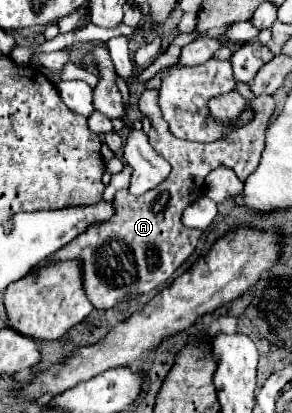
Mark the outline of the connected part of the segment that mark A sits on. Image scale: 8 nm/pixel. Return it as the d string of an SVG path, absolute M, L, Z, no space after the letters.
M144 91L140 97L140 111L152 119L152 129L148 133L148 141L156 153L160 153L168 163L172 165L170 175L166 181L162 181L158 187L150 189L148 193L134 197L128 189L122 189L114 195L114 215L106 221L92 223L84 233L74 237L68 245L58 249L54 255L50 255L46 261L38 263L34 271L38 271L44 265L56 263L56 261L68 261L78 259L82 265L82 287L86 297L96 309L112 309L120 301L150 293L156 287L164 285L176 269L192 255L196 249L196 243L202 235L200 229L184 227L180 217L186 205L196 201L196 197L202 195L202 183L204 177L220 167L226 165L236 171L240 181L244 181L258 165L260 153L264 149L264 131L276 111L276 103L272 95L260 95L254 101L246 101L238 91L214 97L210 103L212 115L218 121L230 123L232 119L240 117L240 113L246 107L254 109L254 119L238 129L232 129L224 141L214 143L192 143L176 139L168 133L168 127L164 125L164 119L160 117L160 109L156 105L156 91Z

